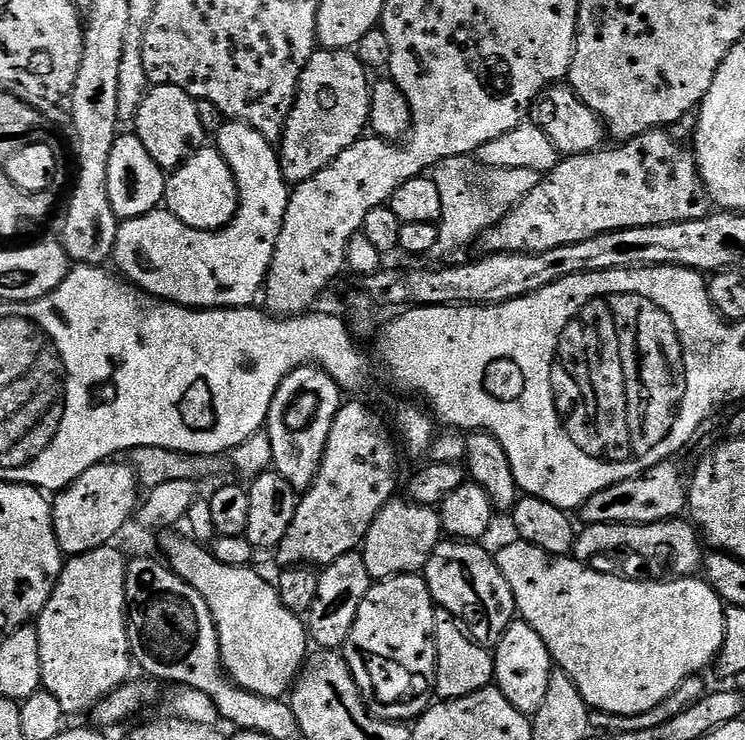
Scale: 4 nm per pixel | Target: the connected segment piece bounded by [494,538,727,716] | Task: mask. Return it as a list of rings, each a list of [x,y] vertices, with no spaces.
[[[516,538],[513,539],[513,544],[508,544],[505,546],[504,549],[501,550],[499,553],[498,551],[495,553],[494,559],[496,565],[500,567],[500,573],[504,575],[506,578],[506,582],[510,586],[510,590],[514,594],[514,598],[516,599],[516,610],[517,613],[522,617],[523,623],[529,624],[529,626],[539,634],[541,638],[544,639],[546,642],[546,646],[550,650],[550,654],[552,655],[552,662],[553,665],[559,671],[564,672],[565,674],[570,677],[570,679],[574,682],[574,686],[577,690],[580,691],[582,694],[582,698],[588,703],[589,709],[595,710],[596,708],[600,712],[609,712],[612,716],[644,716],[647,712],[652,712],[655,710],[659,704],[664,704],[667,702],[668,699],[671,698],[672,695],[675,694],[676,691],[679,690],[680,687],[683,686],[684,683],[687,682],[691,676],[696,676],[699,674],[703,668],[708,668],[717,663],[718,657],[721,652],[724,651],[724,640],[727,634],[727,626],[726,626],[726,605],[723,600],[721,600],[719,594],[712,589],[712,585],[708,583],[707,579],[699,578],[700,580],[696,580],[697,578],[660,578],[664,580],[627,580],[624,576],[615,576],[612,572],[599,572],[596,568],[588,568],[592,567],[589,566],[587,563],[581,562],[575,558],[553,558],[548,555],[546,550],[542,550],[538,546],[534,546],[533,544],[527,544],[525,540]]]

